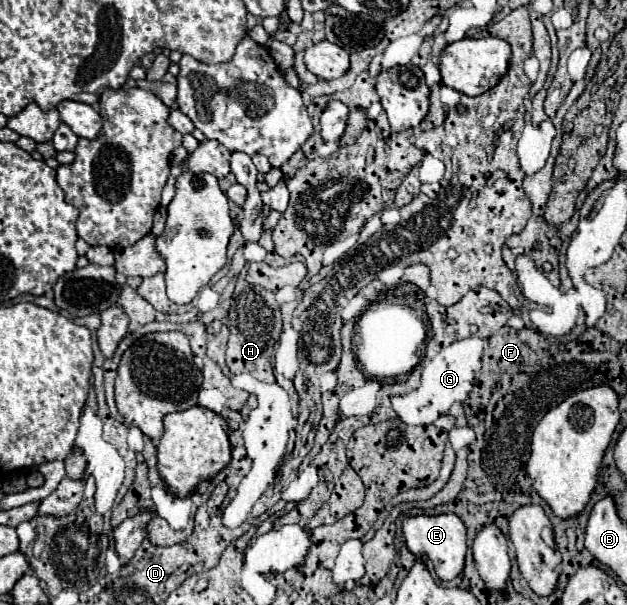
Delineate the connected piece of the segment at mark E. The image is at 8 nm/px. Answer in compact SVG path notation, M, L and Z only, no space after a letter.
M455 513L441 515L413 515L403 519L403 537L407 549L415 555L425 555L435 567L435 573L441 581L449 581L463 571L467 543L465 543L465 525Z

